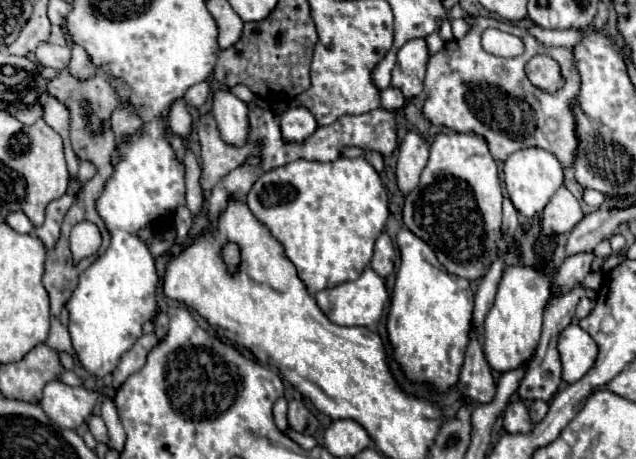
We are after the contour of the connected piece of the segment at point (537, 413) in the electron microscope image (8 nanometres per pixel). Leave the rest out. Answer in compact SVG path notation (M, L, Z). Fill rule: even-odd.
M534 400L530 404L530 418L532 418L532 422L540 422L546 416L546 412L548 412L548 402L544 402L544 400Z

